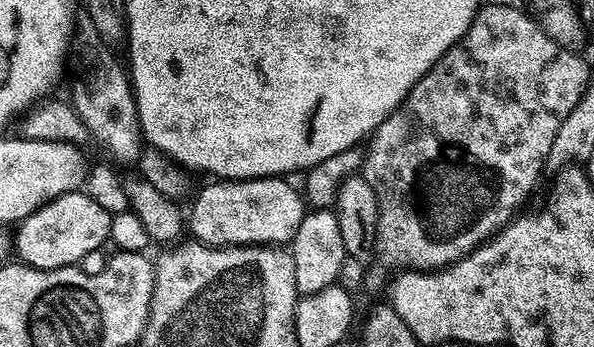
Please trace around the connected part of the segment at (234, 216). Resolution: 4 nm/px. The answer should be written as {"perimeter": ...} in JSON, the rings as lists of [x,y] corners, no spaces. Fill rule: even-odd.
{"perimeter":[[[252,177],[246,181],[232,181],[230,179],[212,180],[212,185],[207,185],[195,197],[195,202],[191,205],[191,213],[189,209],[189,233],[194,240],[202,241],[205,245],[273,245],[282,246],[284,243],[290,242],[294,237],[297,227],[301,227],[305,216],[305,197],[304,194],[298,193],[293,187],[289,187],[289,183],[283,177]]]}

